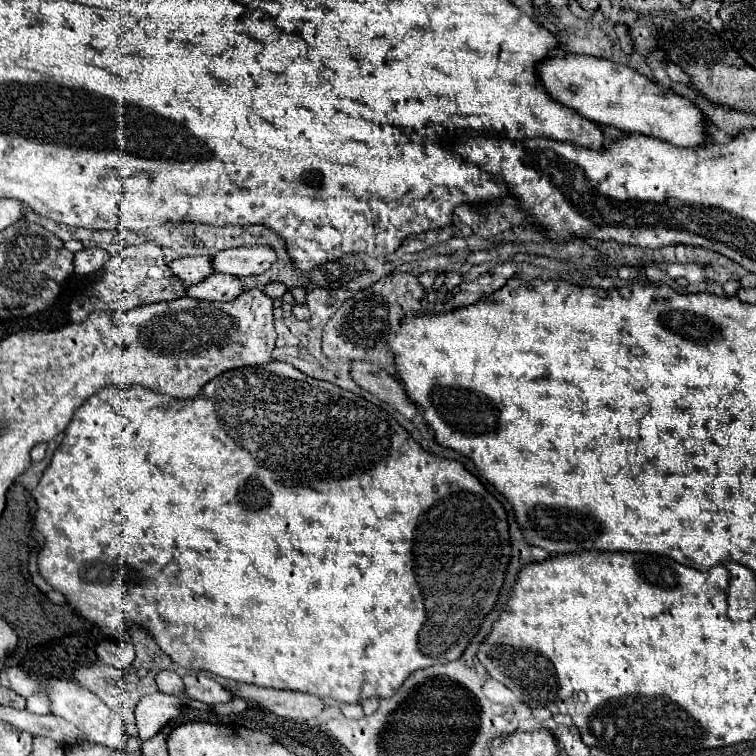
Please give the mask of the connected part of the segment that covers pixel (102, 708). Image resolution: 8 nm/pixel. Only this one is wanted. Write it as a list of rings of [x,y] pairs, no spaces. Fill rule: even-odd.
[[[51,680],[49,682],[49,698],[51,698],[51,712],[71,724],[75,724],[91,742],[105,744],[115,750],[123,750],[127,744],[127,732],[121,716],[111,712],[95,694],[87,688],[75,684],[73,680]]]

